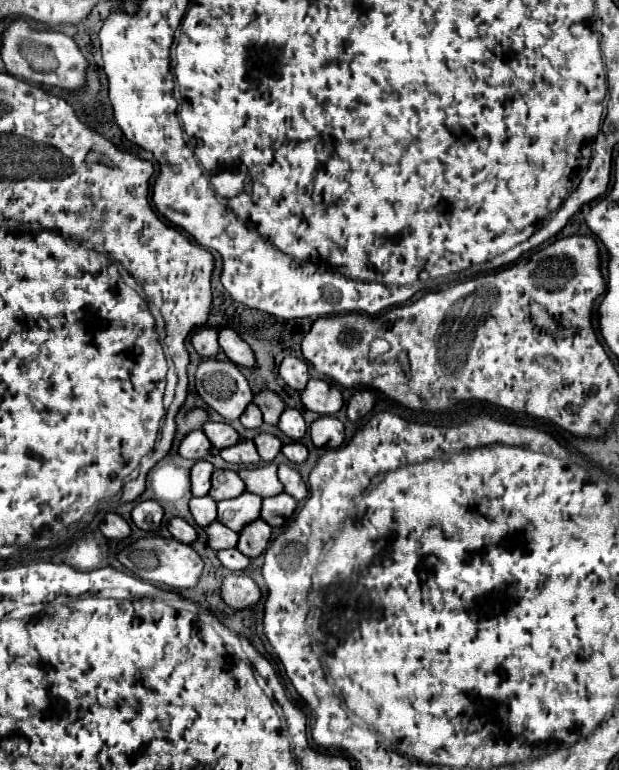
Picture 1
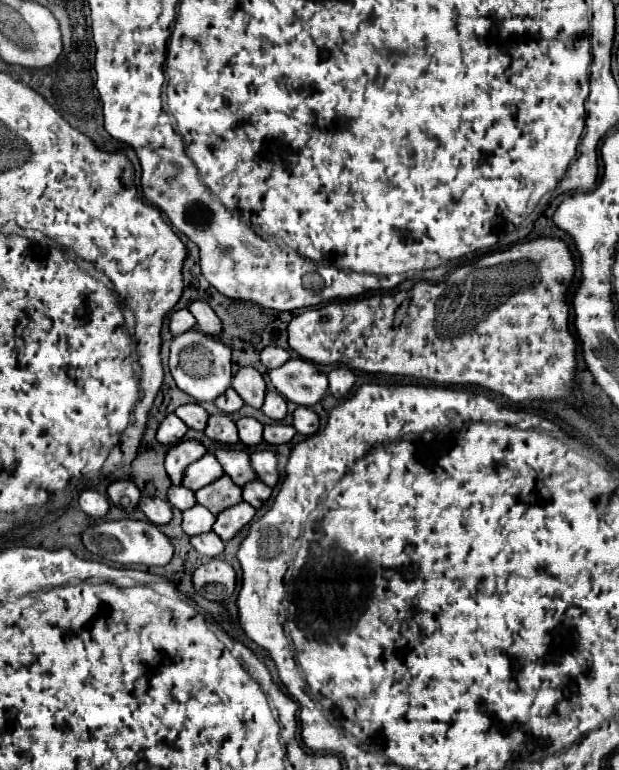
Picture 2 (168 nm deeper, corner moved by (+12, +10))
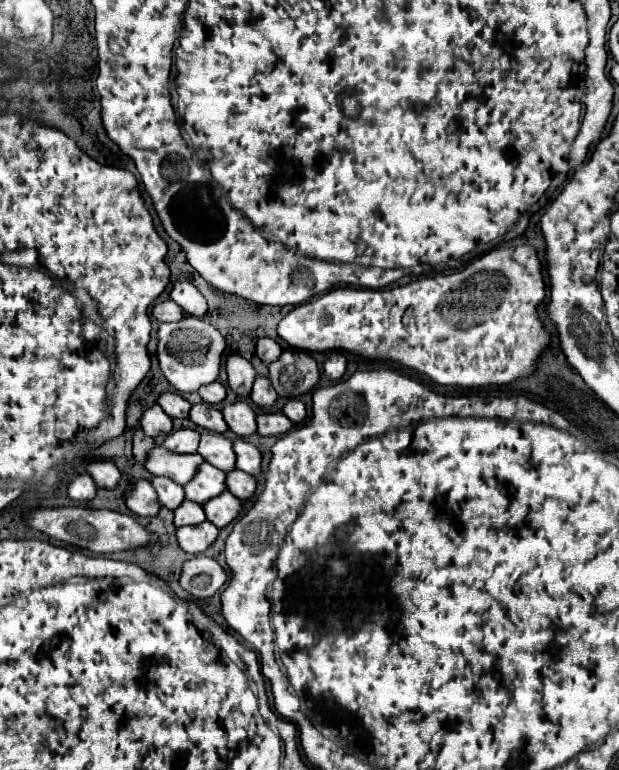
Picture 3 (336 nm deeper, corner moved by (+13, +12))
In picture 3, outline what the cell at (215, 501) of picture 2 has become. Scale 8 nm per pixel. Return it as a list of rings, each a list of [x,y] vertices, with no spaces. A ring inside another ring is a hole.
[[[202,463],[198,467],[198,473],[184,485],[184,495],[190,501],[196,503],[204,503],[210,497],[214,497],[216,493],[222,493],[224,487],[224,473],[208,463]]]

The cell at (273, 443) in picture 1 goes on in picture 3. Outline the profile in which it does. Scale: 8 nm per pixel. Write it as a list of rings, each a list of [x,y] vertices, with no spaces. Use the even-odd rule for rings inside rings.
[[[236,401],[232,405],[226,405],[222,409],[222,415],[228,429],[234,431],[238,437],[250,437],[252,433],[256,433],[256,413],[248,403]]]

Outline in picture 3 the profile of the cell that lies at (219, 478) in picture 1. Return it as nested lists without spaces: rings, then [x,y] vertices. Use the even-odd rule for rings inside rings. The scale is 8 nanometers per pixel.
[[[154,447],[146,455],[144,469],[150,475],[164,475],[180,485],[186,485],[186,481],[194,477],[200,463],[202,463],[202,457],[198,457],[198,453],[180,455],[180,453],[170,453],[164,447]]]

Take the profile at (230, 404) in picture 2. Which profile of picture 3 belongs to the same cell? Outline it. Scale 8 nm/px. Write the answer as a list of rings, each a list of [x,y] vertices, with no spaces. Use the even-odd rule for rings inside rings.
[[[212,381],[212,383],[208,383],[208,385],[202,385],[202,387],[198,389],[198,395],[202,397],[202,401],[204,401],[204,403],[214,405],[214,403],[224,401],[224,397],[226,397],[226,389],[224,389],[224,385],[222,385],[222,383]]]

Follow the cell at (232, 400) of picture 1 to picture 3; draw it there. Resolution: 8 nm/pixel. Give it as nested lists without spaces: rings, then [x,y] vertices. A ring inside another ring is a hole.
[[[184,315],[176,323],[160,323],[158,327],[158,363],[164,377],[178,393],[192,393],[198,387],[216,381],[220,373],[222,353],[226,349],[226,341],[220,331],[208,321],[192,315]]]

